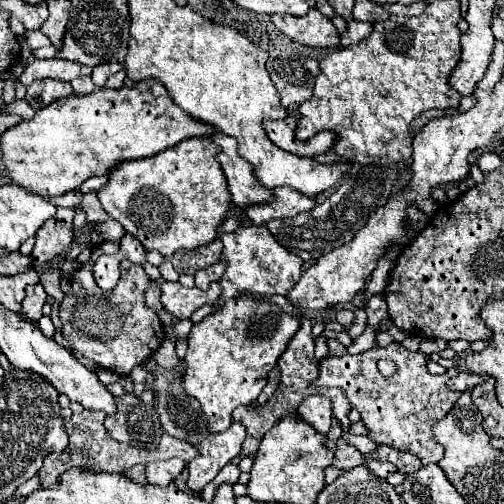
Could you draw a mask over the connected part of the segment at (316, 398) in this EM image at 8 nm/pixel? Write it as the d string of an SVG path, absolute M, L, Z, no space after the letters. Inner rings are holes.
M313 394L313 396L307 396L299 408L297 408L297 418L307 422L309 426L313 426L319 434L327 434L329 432L329 426L331 426L331 416L333 416L333 410L331 410L331 402L329 398L325 398L323 394Z

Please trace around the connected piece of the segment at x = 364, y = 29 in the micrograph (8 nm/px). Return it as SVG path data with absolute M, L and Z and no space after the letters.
M353 20L347 24L347 32L341 34L341 46L353 46L361 42L363 38L367 38L371 32L373 32L373 24Z

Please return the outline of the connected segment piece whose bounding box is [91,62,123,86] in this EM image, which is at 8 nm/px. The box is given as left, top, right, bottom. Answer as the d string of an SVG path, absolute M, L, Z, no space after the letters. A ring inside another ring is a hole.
M111 62L111 64L101 64L101 66L93 68L91 78L93 78L95 86L105 86L105 82L109 80L109 76L113 76L115 72L119 72L121 68L123 68L123 66L121 66L121 64L115 64L115 62Z

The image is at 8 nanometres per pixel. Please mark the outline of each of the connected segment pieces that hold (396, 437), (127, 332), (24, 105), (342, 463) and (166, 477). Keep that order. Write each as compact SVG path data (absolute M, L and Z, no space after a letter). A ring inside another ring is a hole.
M395 342L385 348L371 348L357 356L327 356L319 362L319 378L315 386L341 388L349 404L361 412L361 420L367 426L367 438L371 442L377 446L389 446L393 450L417 454L421 464L427 466L431 462L439 462L443 456L441 446L433 440L431 428L451 412L461 396L447 386L447 374L435 376L427 370L427 360L429 356L425 356L421 350L411 352ZM381 358L393 360L397 364L397 372L393 376L381 376L377 370L377 362Z
M121 260L119 284L113 290L107 290L105 298L105 290L101 290L93 278L93 262L83 264L71 276L71 292L67 292L59 304L59 318L63 324L61 332L73 354L89 358L117 376L127 376L135 366L143 364L143 360L151 356L165 338L157 312L145 304L143 292L147 288L149 276L143 266Z
M13 100L11 104L7 104L7 112L13 112L13 114L19 114L21 118L29 120L35 116L35 110L29 106L27 100Z
M339 440L337 442L337 450L335 450L335 460L333 464L325 470L327 474L327 482L333 482L337 480L343 472L355 468L355 466L365 466L367 464L367 458L351 444L347 444L345 440Z
M171 458L171 460L163 460L163 462L149 462L145 466L147 482L157 484L157 486L167 486L181 474L183 466L185 466L185 462L179 458Z

